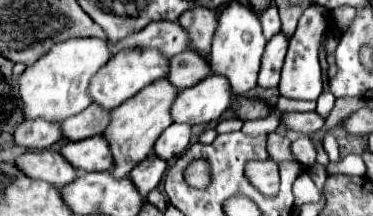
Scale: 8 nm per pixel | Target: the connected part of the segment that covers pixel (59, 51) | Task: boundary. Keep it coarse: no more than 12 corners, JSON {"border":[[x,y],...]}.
{"border":[[102,39],[54,45],[18,79],[24,119],[60,123],[90,105]]}

